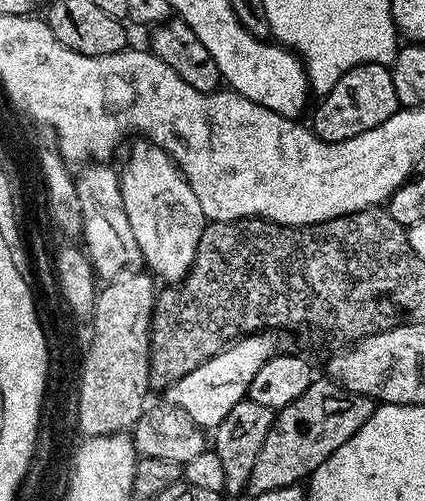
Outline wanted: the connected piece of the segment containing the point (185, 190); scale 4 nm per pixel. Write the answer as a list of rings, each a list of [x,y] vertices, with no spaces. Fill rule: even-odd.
[[[136,138],[131,141],[128,153],[124,156],[124,165],[119,165],[120,193],[122,206],[126,206],[126,218],[130,222],[130,230],[134,230],[134,242],[138,242],[140,260],[146,265],[153,277],[168,280],[164,282],[180,282],[188,275],[196,257],[198,238],[202,238],[202,230],[206,217],[202,206],[198,206],[198,197],[188,184],[188,179],[180,172],[179,166],[162,151],[157,144],[151,144],[147,138]]]

